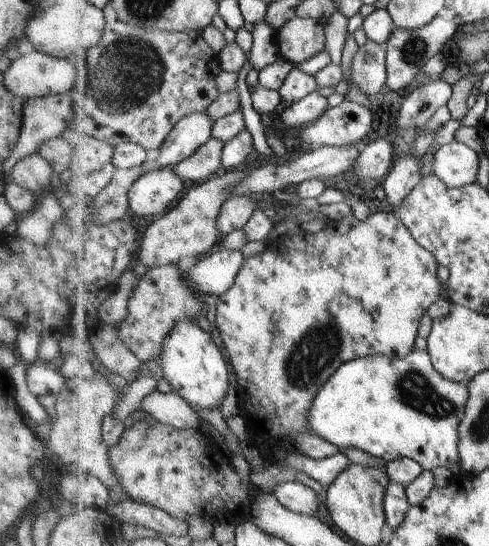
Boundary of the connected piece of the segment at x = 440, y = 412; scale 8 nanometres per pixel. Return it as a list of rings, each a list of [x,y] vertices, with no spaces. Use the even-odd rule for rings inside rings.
[[[414,350],[403,358],[371,355],[353,359],[341,365],[323,385],[311,411],[312,427],[315,434],[337,445],[339,450],[349,446],[360,448],[387,463],[398,458],[412,458],[425,471],[443,467],[455,477],[462,474],[458,446],[461,444],[461,422],[466,416],[466,402],[470,396],[466,384],[446,379],[439,374],[428,351]]]

